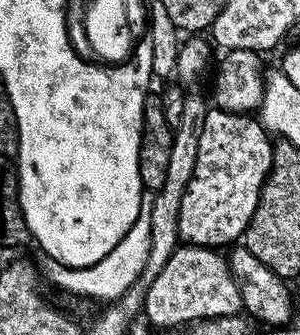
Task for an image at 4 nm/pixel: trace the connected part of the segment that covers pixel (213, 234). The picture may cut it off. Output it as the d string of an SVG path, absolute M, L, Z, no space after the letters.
M207 110L204 129L200 133L200 154L196 157L196 169L192 169L192 181L188 181L184 201L180 201L179 240L191 247L211 249L222 249L225 243L230 245L241 240L245 236L248 221L252 221L252 213L256 213L256 205L260 201L273 156L274 143L257 118L237 111Z

